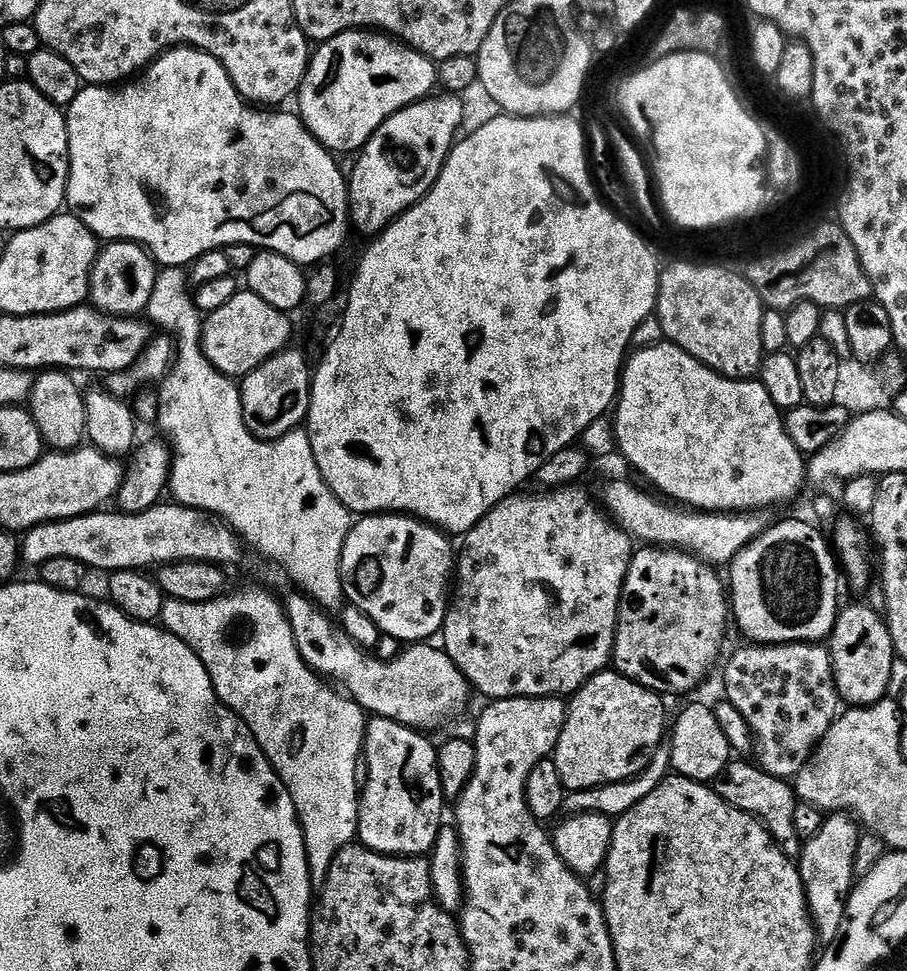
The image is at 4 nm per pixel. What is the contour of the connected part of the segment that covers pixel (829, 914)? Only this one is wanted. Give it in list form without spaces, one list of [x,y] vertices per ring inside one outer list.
[[[833,813],[820,825],[819,831],[805,841],[801,856],[798,856],[800,877],[807,894],[809,912],[816,926],[817,939],[824,946],[833,945],[843,931],[847,919],[847,897],[856,881],[856,859],[861,843],[871,849],[869,861],[875,862],[884,856],[886,845],[883,840],[872,838],[862,842],[861,829],[857,821],[847,813]]]

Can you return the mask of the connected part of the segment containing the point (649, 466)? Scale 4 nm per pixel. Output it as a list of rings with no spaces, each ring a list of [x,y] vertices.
[[[671,342],[663,343],[656,344],[653,348],[644,348],[641,352],[633,351],[627,357],[622,369],[618,399],[614,405],[615,447],[619,454],[621,452],[646,479],[652,480],[654,487],[661,488],[665,492],[663,493],[665,497],[673,496],[673,498],[668,498],[692,510],[711,510],[732,514],[737,510],[765,510],[764,508],[770,507],[771,504],[780,504],[783,500],[794,499],[799,494],[800,487],[806,484],[806,456],[798,450],[798,446],[794,446],[782,409],[776,405],[774,398],[770,398],[766,386],[756,378],[731,380],[729,376],[721,376],[714,369],[706,367],[700,360],[695,360],[689,352],[682,350],[678,345]]]

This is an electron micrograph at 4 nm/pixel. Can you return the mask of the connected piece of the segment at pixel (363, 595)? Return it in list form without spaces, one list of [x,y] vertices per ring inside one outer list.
[[[368,514],[363,518],[357,519],[353,523],[352,529],[348,532],[348,537],[342,550],[342,562],[340,563],[340,572],[343,574],[343,590],[345,599],[355,608],[362,610],[368,617],[374,621],[380,632],[386,637],[402,642],[401,644],[423,643],[433,639],[434,634],[439,635],[445,622],[445,614],[450,607],[450,587],[454,578],[456,568],[456,556],[454,548],[447,535],[438,528],[417,520],[407,514]]]

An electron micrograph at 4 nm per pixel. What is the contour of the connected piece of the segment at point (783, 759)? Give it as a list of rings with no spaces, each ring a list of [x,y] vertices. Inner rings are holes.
[[[823,643],[814,644],[753,644],[740,648],[724,668],[726,700],[737,708],[738,714],[748,723],[754,741],[759,767],[774,778],[795,781],[796,775],[806,766],[813,752],[820,747],[822,738],[834,726],[842,711],[840,691],[836,685],[832,653]]]

